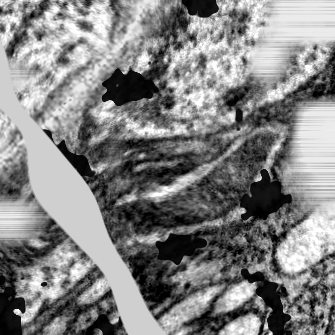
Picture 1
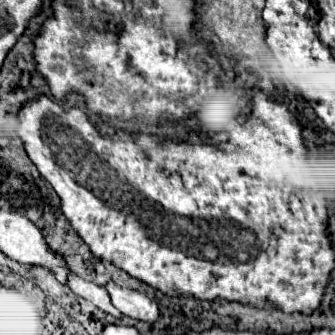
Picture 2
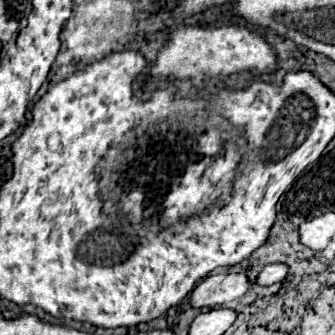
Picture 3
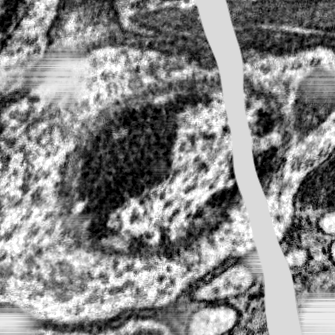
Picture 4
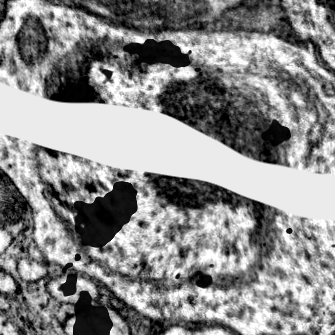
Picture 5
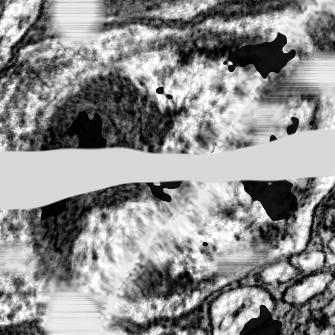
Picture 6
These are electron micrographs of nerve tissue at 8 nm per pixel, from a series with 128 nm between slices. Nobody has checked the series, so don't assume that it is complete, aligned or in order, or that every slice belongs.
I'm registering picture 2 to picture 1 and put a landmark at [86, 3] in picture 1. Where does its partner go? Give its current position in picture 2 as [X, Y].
[281, 7]

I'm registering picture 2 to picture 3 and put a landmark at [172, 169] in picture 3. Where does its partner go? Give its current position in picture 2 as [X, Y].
[159, 167]

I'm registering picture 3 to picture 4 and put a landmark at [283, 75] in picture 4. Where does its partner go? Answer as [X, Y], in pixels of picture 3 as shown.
[271, 78]

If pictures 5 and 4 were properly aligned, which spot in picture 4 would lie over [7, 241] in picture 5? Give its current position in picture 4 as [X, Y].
[329, 223]

